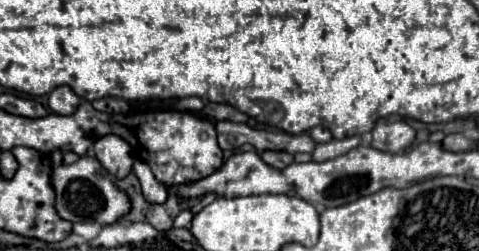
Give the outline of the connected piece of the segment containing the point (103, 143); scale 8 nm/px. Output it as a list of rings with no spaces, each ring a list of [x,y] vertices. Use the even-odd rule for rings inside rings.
[[[113,133],[105,135],[93,143],[93,151],[95,151],[95,157],[101,161],[101,165],[113,177],[123,179],[129,175],[133,167],[133,159],[131,159],[131,147],[125,139]]]

